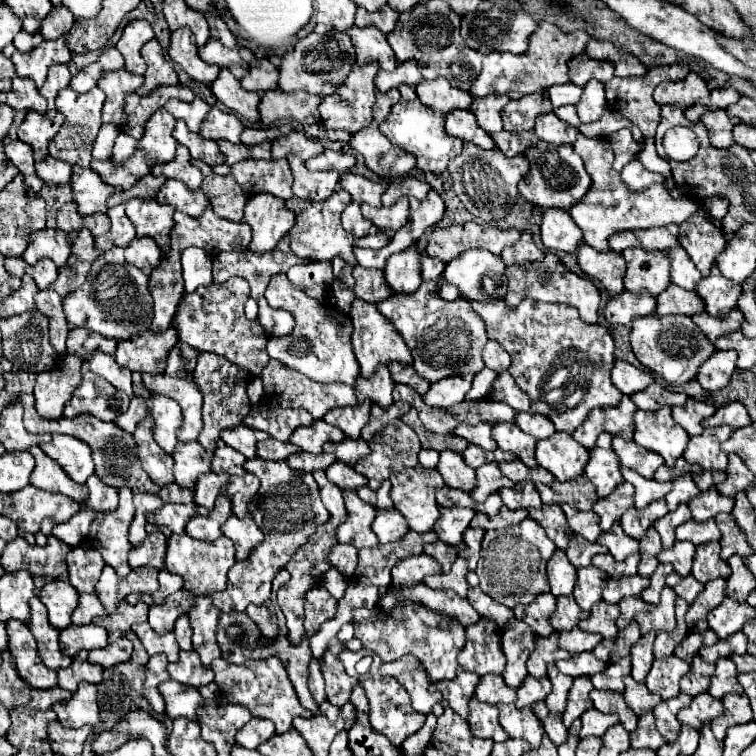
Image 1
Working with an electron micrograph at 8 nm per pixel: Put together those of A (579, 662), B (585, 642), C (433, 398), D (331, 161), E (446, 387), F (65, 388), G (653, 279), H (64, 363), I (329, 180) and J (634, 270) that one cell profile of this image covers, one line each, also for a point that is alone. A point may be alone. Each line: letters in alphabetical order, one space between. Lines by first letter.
A
B
C E
D
F H
G J
I

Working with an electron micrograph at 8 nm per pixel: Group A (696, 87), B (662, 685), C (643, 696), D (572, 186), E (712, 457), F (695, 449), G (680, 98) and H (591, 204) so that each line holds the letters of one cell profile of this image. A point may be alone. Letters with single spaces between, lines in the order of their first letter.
A G
B
C
D
E F
H

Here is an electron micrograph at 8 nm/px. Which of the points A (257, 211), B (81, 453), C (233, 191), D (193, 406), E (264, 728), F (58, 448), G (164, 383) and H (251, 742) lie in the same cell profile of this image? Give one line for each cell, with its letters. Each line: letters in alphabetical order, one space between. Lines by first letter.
A
B F
C
D G
E H

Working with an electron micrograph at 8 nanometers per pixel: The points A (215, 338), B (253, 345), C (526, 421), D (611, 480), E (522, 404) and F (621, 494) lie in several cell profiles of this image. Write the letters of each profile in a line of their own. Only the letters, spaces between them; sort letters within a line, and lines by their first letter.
A B
C
D
E
F

